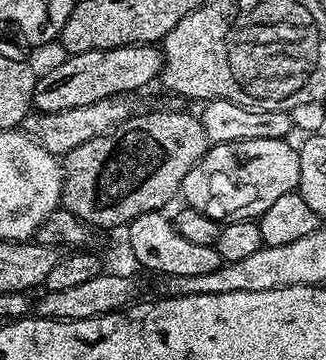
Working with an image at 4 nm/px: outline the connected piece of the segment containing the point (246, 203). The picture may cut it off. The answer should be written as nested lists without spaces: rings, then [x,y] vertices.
[[[259,137],[251,141],[231,141],[230,143],[214,143],[205,155],[193,166],[191,173],[183,177],[180,198],[184,206],[195,209],[207,217],[218,221],[234,219],[260,220],[267,208],[278,197],[297,191],[299,185],[299,150],[292,147],[289,139],[268,139]]]

